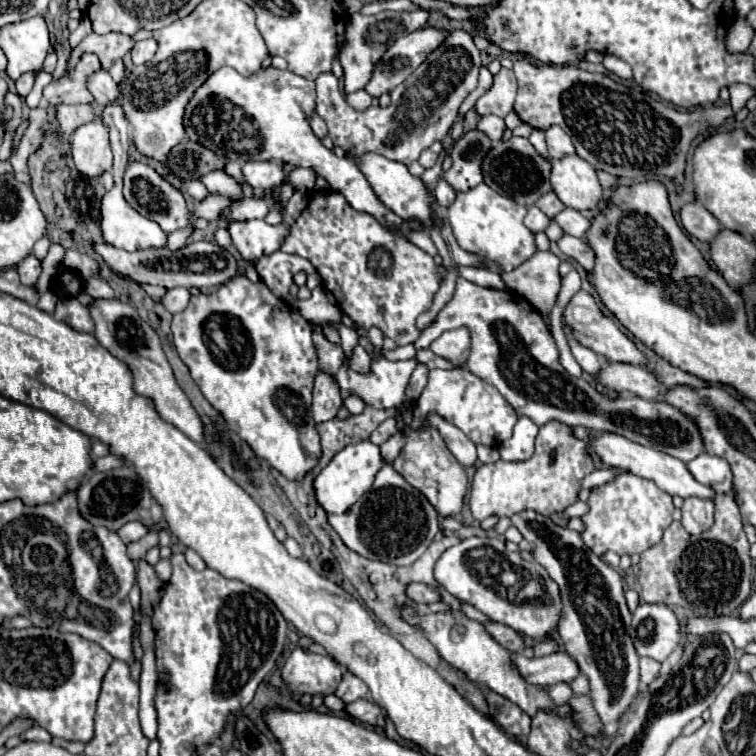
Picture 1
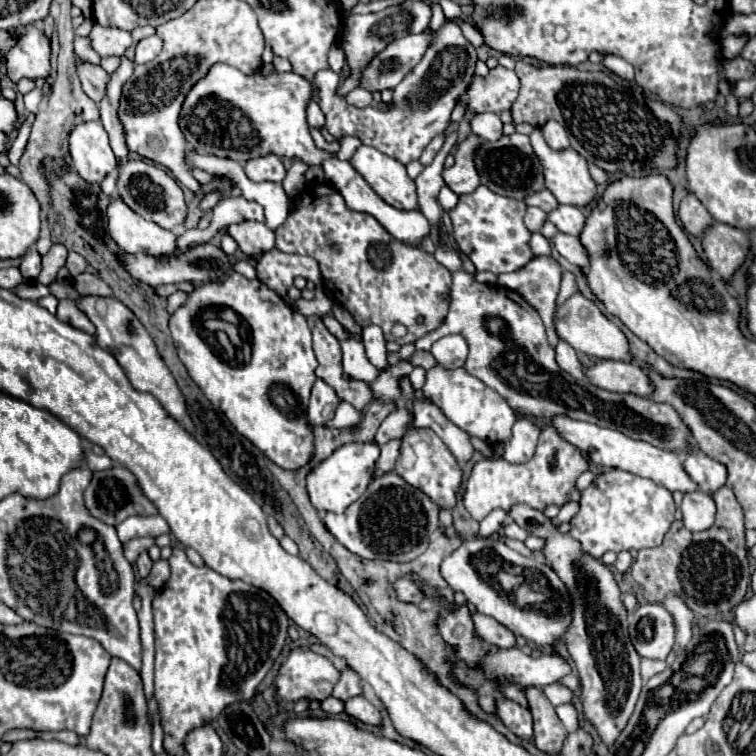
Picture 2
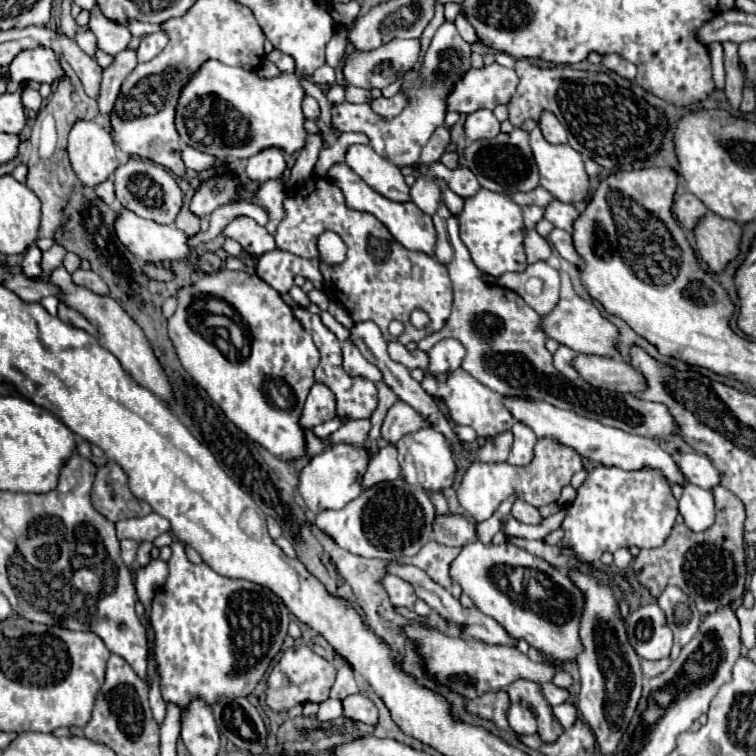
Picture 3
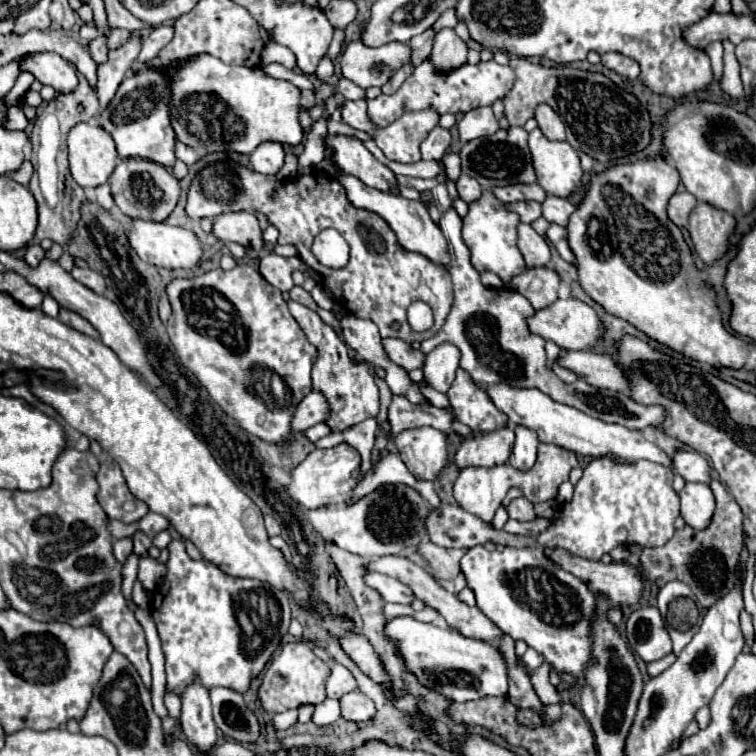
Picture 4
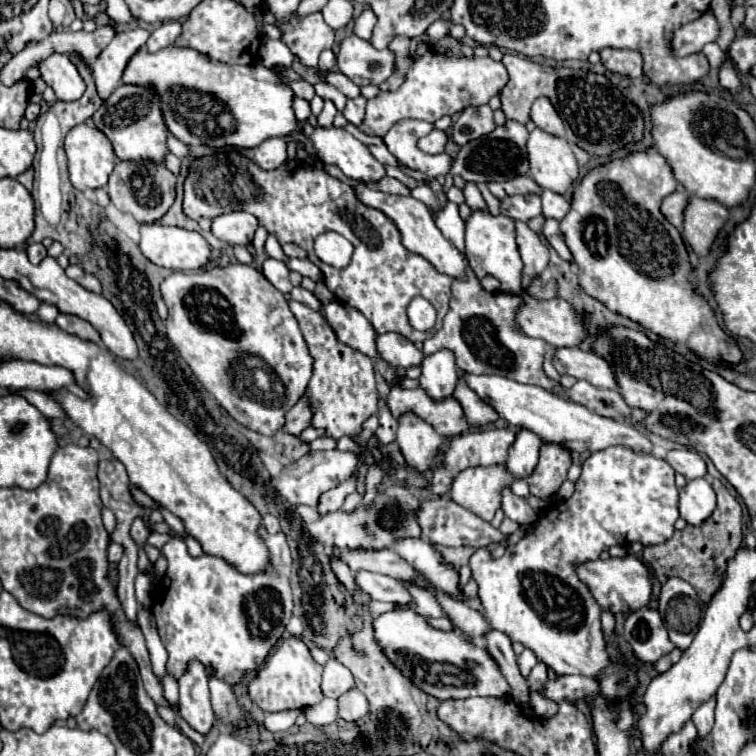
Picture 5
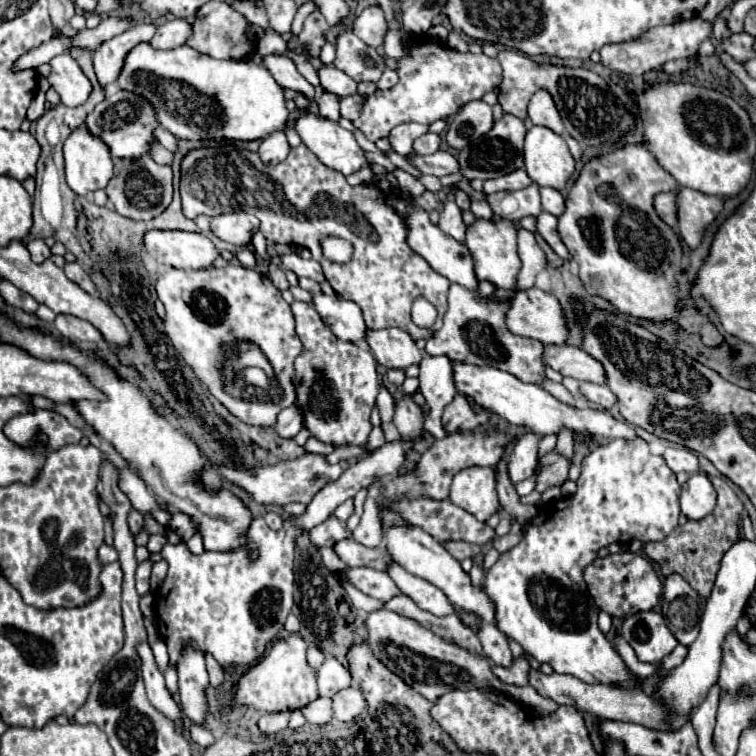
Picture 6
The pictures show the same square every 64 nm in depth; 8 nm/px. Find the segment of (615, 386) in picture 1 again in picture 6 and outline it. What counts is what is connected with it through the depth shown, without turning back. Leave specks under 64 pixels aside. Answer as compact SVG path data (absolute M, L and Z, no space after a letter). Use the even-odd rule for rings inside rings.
M546 346L544 360L562 376L572 376L576 380L586 380L594 384L606 384L606 372L598 360L576 346Z

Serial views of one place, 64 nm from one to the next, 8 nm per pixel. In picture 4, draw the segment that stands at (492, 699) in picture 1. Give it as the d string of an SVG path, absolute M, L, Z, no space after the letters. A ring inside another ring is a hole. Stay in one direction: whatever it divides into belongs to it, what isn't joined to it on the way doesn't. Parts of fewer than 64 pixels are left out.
M518 710L518 724L526 726L526 728L538 728L542 724L542 718L538 714L534 714L532 710Z

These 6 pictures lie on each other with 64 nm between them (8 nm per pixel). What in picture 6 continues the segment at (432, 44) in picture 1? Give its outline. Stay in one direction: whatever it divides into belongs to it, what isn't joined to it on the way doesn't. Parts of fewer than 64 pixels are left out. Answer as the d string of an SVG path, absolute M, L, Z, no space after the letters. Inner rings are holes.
M344 32L336 44L334 66L356 82L378 82L386 70L386 60L352 32Z

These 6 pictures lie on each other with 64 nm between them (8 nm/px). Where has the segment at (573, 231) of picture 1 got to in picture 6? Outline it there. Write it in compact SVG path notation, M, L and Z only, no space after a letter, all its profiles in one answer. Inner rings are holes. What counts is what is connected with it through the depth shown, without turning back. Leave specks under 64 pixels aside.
M540 188L540 196L542 196L544 212L550 212L552 216L560 216L566 210L564 196L558 190L554 190L554 188Z

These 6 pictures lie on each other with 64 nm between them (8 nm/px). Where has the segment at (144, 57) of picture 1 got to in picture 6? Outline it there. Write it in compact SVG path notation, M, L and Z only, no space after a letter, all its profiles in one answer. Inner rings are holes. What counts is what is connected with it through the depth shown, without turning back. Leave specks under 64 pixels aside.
M174 18L174 20L158 26L150 44L152 44L152 48L158 48L158 50L176 48L176 46L182 46L190 38L190 34L192 34L192 26L182 18Z

